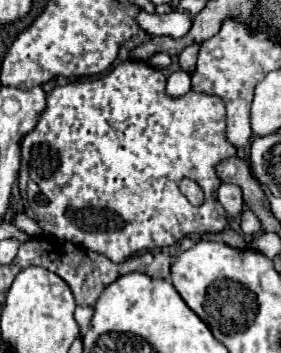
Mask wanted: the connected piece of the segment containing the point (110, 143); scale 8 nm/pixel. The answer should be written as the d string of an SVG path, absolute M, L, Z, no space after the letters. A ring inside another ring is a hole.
M135 60L135 62L123 62L123 64L115 66L111 72L103 74L101 78L71 82L71 84L57 86L51 90L51 94L47 96L47 106L37 120L37 126L29 134L25 134L21 140L21 168L19 168L19 178L17 178L21 200L25 206L25 214L29 218L37 220L43 234L53 236L57 240L69 240L73 244L79 244L79 246L89 248L93 252L99 252L99 254L107 256L111 262L125 262L129 256L133 256L141 250L173 246L189 234L223 232L223 228L227 226L227 220L223 216L221 204L215 198L215 192L221 186L221 180L215 172L215 166L221 160L237 154L235 146L225 136L225 104L219 96L209 96L209 94L201 94L201 92L193 92L193 90L181 98L171 98L165 94L165 84L167 84L167 80L157 68L149 66L147 62ZM183 178L197 182L201 186L201 190L205 192L205 200L201 206L191 206L189 200L181 194L179 182Z

